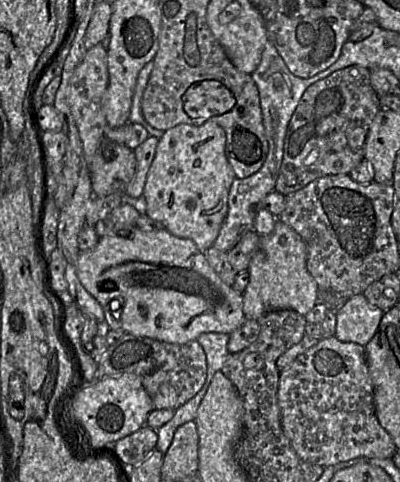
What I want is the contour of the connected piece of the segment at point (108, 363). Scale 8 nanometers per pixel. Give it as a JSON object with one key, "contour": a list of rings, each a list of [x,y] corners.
{"contour":[[[127,334],[107,345],[98,360],[95,380],[124,373],[133,373],[140,378],[154,409],[177,409],[203,387],[207,378],[206,355],[197,340],[185,344],[171,344]]]}

